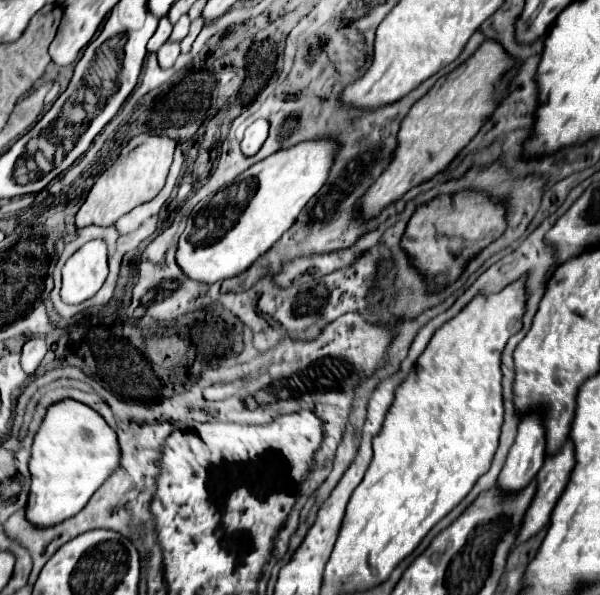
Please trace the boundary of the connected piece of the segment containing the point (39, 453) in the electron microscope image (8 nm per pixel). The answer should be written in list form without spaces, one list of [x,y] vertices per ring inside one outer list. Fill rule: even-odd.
[[[65,398],[47,408],[47,416],[35,434],[29,460],[31,492],[27,518],[39,528],[55,526],[75,516],[93,492],[117,470],[121,446],[113,428],[91,406]]]

